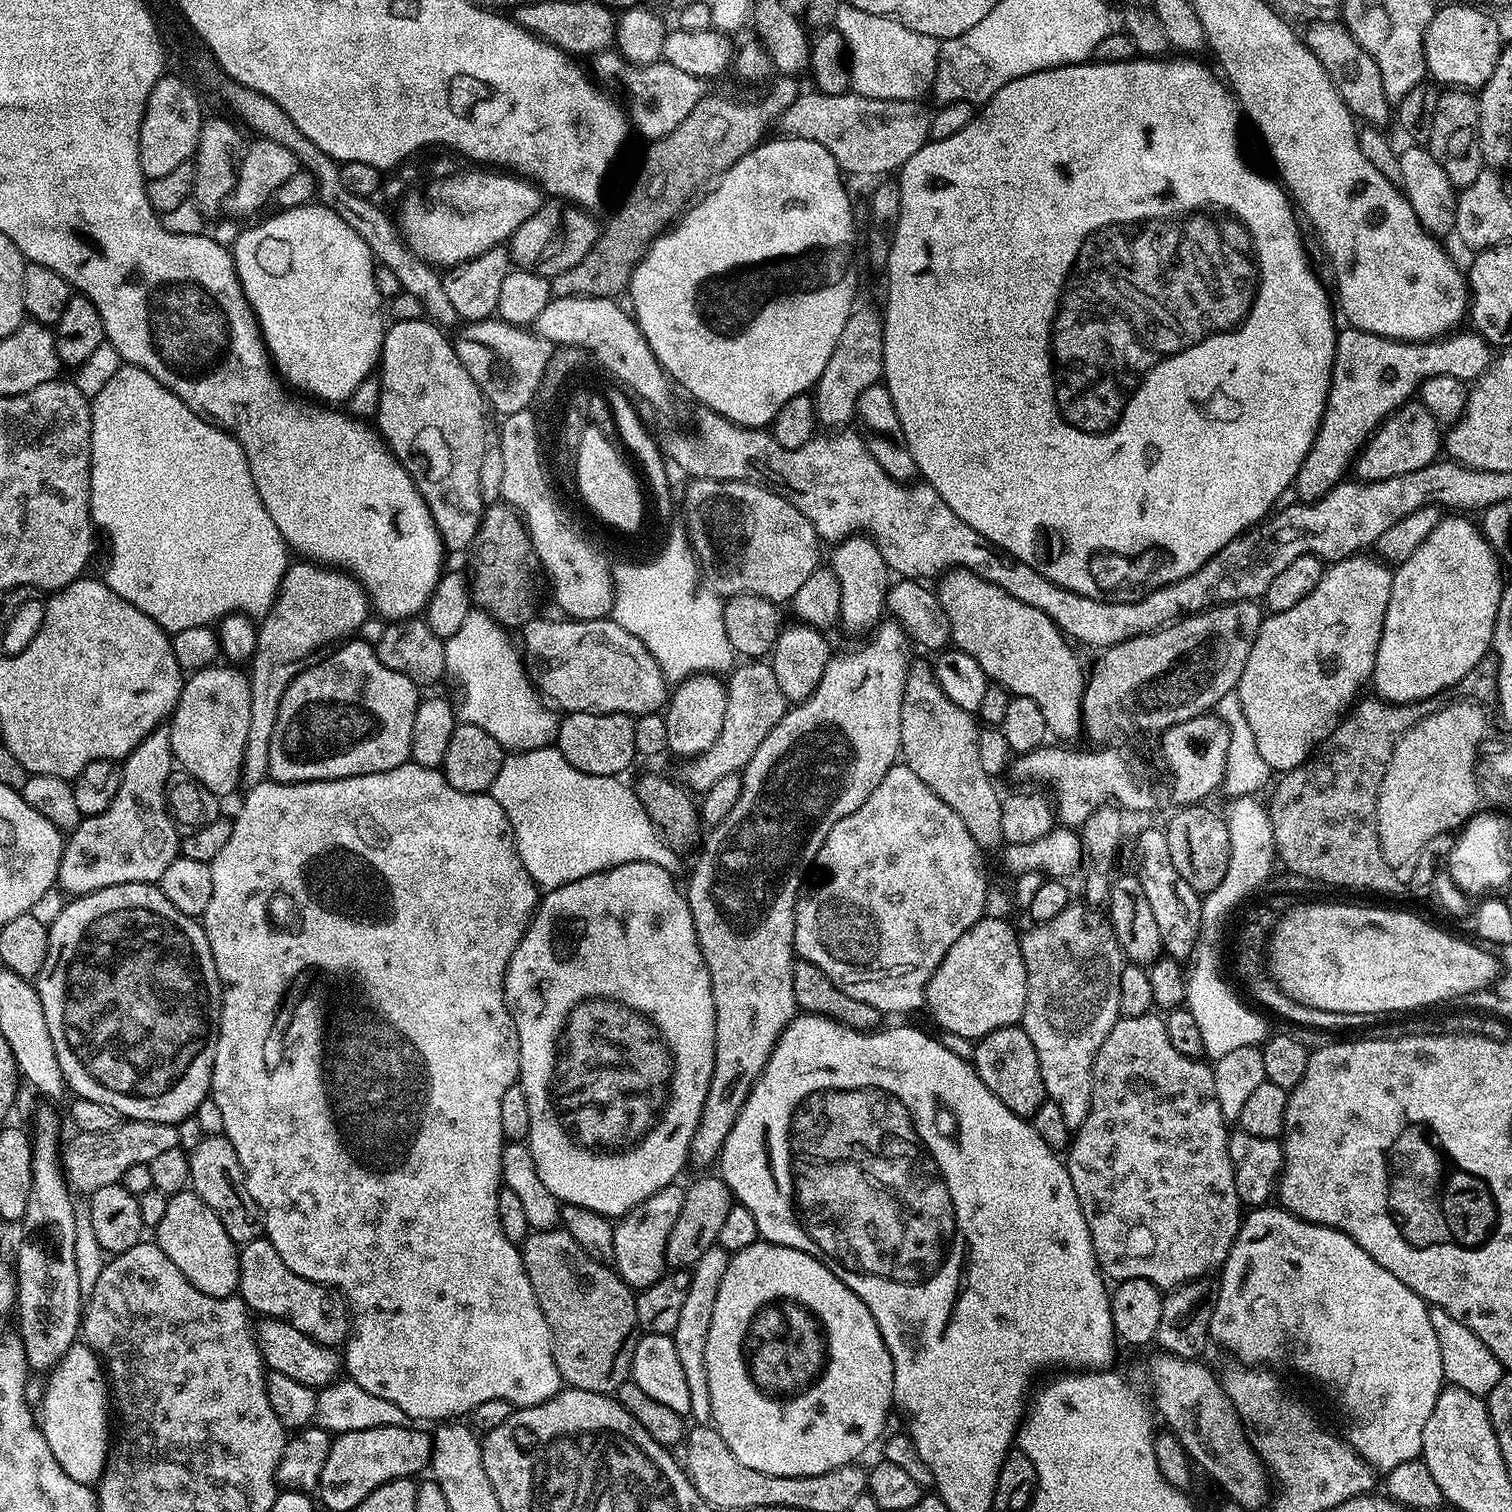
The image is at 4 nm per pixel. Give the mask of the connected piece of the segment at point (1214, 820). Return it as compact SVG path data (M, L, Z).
M1207 803L1186 804L1177 807L1176 813L1163 829L1167 845L1170 846L1171 861L1187 885L1199 894L1207 894L1226 878L1226 866L1230 866L1230 830L1228 821Z

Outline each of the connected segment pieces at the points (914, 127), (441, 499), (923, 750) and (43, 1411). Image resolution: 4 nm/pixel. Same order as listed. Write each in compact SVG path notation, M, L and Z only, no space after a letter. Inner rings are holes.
M801 91L778 121L785 136L801 136L826 146L841 173L884 178L903 168L930 139L932 112L920 100L866 98L854 91L826 94Z
M421 318L414 321L395 321L387 325L384 334L384 345L380 351L380 363L378 365L378 375L380 377L380 397L378 398L378 414L374 417L374 427L380 436L388 445L389 450L398 458L398 462L410 474L414 486L422 494L426 506L436 523L436 529L440 535L440 541L444 544L449 553L460 552L463 548L466 550L473 547L473 541L479 532L479 524L482 522L486 499L484 492L480 489L480 475L484 472L484 443L488 440L488 420L484 417L486 413L486 401L484 396L478 390L474 378L470 378L470 370L462 366L458 354L454 350L452 340L444 337L445 329L438 324L432 323L427 318Z
M913 663L908 670L902 698L902 742L900 754L908 765L962 822L981 846L1005 843L1002 832L1002 796L996 793L993 777L982 770L978 759L980 728L973 713L954 706L938 686L933 665Z
M77 1342L62 1354L60 1361L47 1373L44 1397L38 1404L38 1423L50 1446L50 1454L74 1478L95 1486L104 1472L110 1451L110 1385L99 1356L83 1342Z

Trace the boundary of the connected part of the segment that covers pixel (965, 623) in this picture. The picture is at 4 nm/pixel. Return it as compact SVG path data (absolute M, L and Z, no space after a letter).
M954 568L950 572L945 572L943 575L939 577L938 583L940 583L940 588L938 587L938 595L940 598L940 601L942 602L942 610L946 610L946 618L950 618L950 630L952 631L952 644L955 645L957 648L961 648L963 652L966 654L970 654L970 658L974 658L974 662L978 662L978 666L982 666L982 670L988 675L989 681L994 684L1001 684L1001 686L1004 687L1004 689L1007 690L1008 693L1010 693L1012 696L1028 696L1033 700L1034 702L1038 702L1038 707L1042 710L1042 718L1046 718L1046 726L1048 727L1049 733L1054 737L1057 736L1057 741L1060 742L1072 742L1072 739L1075 738L1077 735L1078 737L1083 733L1084 730L1084 685L1086 683L1086 672L1085 669L1080 669L1080 660L1078 657L1076 657L1077 649L1073 647L1071 643L1066 639L1063 632L1060 631L1060 628L1055 624L1050 618L1046 618L1046 614L1042 614L1042 610L1034 610L1034 606L1026 606L1026 602L1018 602L1018 598L1014 598L1010 594L1006 594L1006 590L1002 590L1002 586L994 586L994 582L990 582L986 578L982 578L978 574L974 574L970 570L966 570L965 568Z

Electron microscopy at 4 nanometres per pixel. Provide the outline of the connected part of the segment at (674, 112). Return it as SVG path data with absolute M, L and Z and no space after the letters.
M609 50L596 52L590 58L590 64L591 75L605 89L612 90L615 84L620 87L631 127L635 131L637 128L648 142L670 134L670 130L674 130L678 122L685 120L706 94L705 81L701 77L686 74L686 70L678 70L678 66L668 63L663 58L657 60L655 64L635 64L621 56L619 51Z

